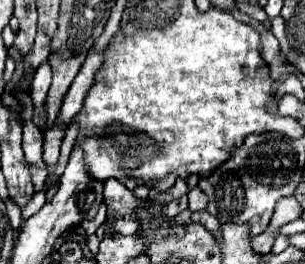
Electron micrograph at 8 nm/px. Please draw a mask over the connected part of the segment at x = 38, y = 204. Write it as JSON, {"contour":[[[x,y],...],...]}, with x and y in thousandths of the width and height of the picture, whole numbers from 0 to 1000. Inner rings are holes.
{"contour":[[[144,723],[118,727],[108,739],[105,754],[79,784],[79,795],[72,795],[75,833],[85,833],[115,807],[121,807],[141,784],[148,765],[151,765],[148,727]]]}

